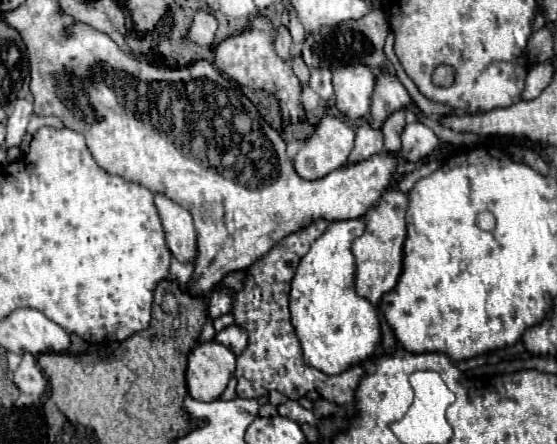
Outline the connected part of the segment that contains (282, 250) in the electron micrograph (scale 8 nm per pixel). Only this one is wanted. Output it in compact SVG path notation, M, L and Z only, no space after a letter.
M320 219L310 223L306 229L284 237L262 259L258 259L252 267L246 269L244 287L248 289L238 291L234 295L234 305L232 305L232 315L236 319L236 325L248 331L248 347L236 359L234 375L238 379L238 387L236 387L238 397L256 399L276 389L284 393L288 399L298 399L314 389L324 399L346 407L350 415L354 413L354 389L358 385L358 379L364 375L364 367L352 365L338 375L326 375L318 369L308 367L302 359L302 347L300 347L300 341L296 339L294 327L290 323L290 313L288 313L290 281L296 273L296 267L300 259L308 253L312 241L316 241L324 233L326 225L328 221Z

